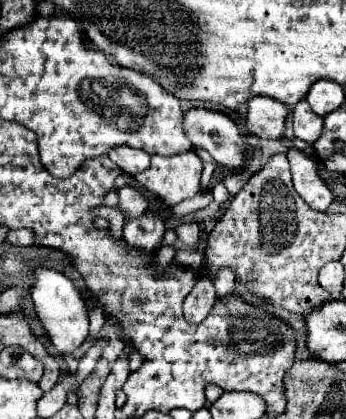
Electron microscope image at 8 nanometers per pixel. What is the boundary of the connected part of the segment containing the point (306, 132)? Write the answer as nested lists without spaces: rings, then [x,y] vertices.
[[[305,99],[299,101],[293,107],[293,131],[295,131],[295,137],[303,139],[305,143],[313,143],[321,135],[321,127],[323,127],[323,117],[313,113]]]

